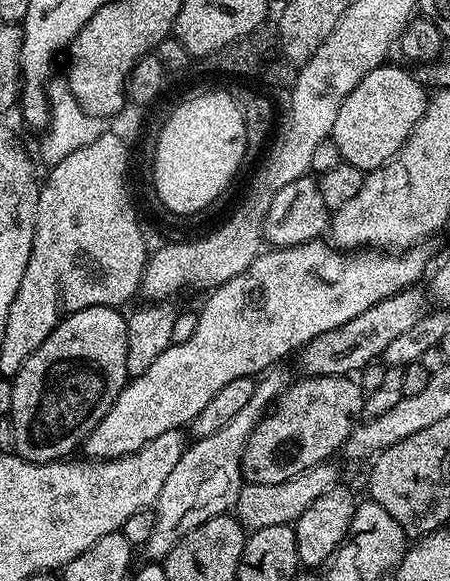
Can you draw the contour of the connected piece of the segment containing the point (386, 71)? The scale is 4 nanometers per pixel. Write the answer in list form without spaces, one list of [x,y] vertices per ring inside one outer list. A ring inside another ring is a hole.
[[[390,64],[377,65],[372,72],[364,75],[364,79],[360,79],[360,83],[348,95],[348,99],[344,99],[340,107],[340,115],[336,115],[332,139],[336,147],[340,147],[342,160],[345,164],[354,165],[363,171],[378,169],[391,161],[402,150],[402,144],[408,139],[408,135],[426,110],[428,93],[422,82],[413,72],[409,73],[398,65]]]

